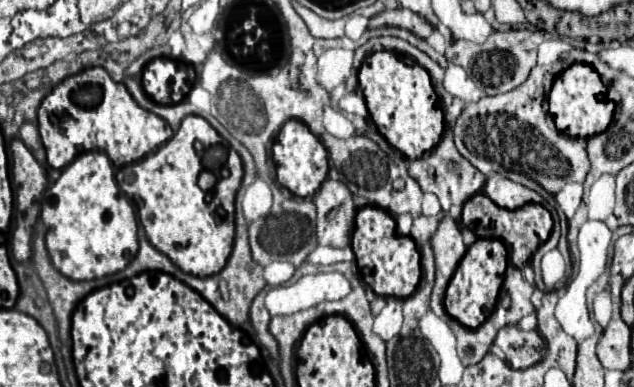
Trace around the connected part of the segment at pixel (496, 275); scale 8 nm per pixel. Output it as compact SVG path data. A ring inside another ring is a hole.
M493 238L477 240L467 254L463 256L445 296L445 308L449 316L459 320L465 328L477 328L485 318L495 310L497 294L501 290L501 282L505 278L505 270L509 264L509 250L505 242Z

